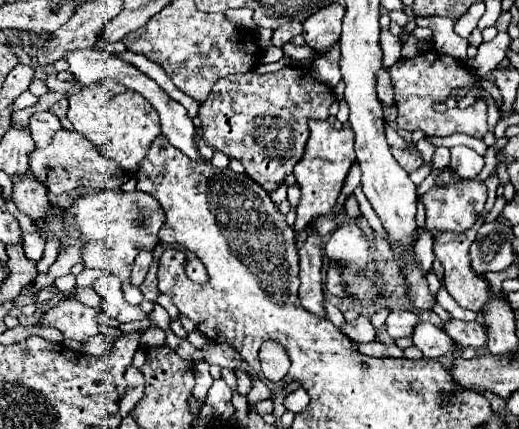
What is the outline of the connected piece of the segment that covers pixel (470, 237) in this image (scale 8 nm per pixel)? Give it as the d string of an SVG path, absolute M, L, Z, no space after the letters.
M490 175L484 183L486 183L486 187L488 187L488 201L486 201L484 215L482 215L480 223L476 223L470 231L466 231L466 233L462 233L462 235L442 233L442 235L434 241L434 255L436 255L436 259L444 265L444 271L446 271L446 275L444 275L444 279L446 279L446 291L458 301L460 307L472 309L474 313L482 313L482 311L486 309L486 305L488 305L488 301L490 301L490 299L488 299L488 295L490 295L490 283L488 283L484 277L480 277L476 271L472 271L468 249L470 249L470 243L474 243L474 239L476 239L476 235L478 235L478 227L480 227L480 225L484 223L484 219L486 219L486 213L494 207L496 189L498 189L500 181L498 181L496 175Z

